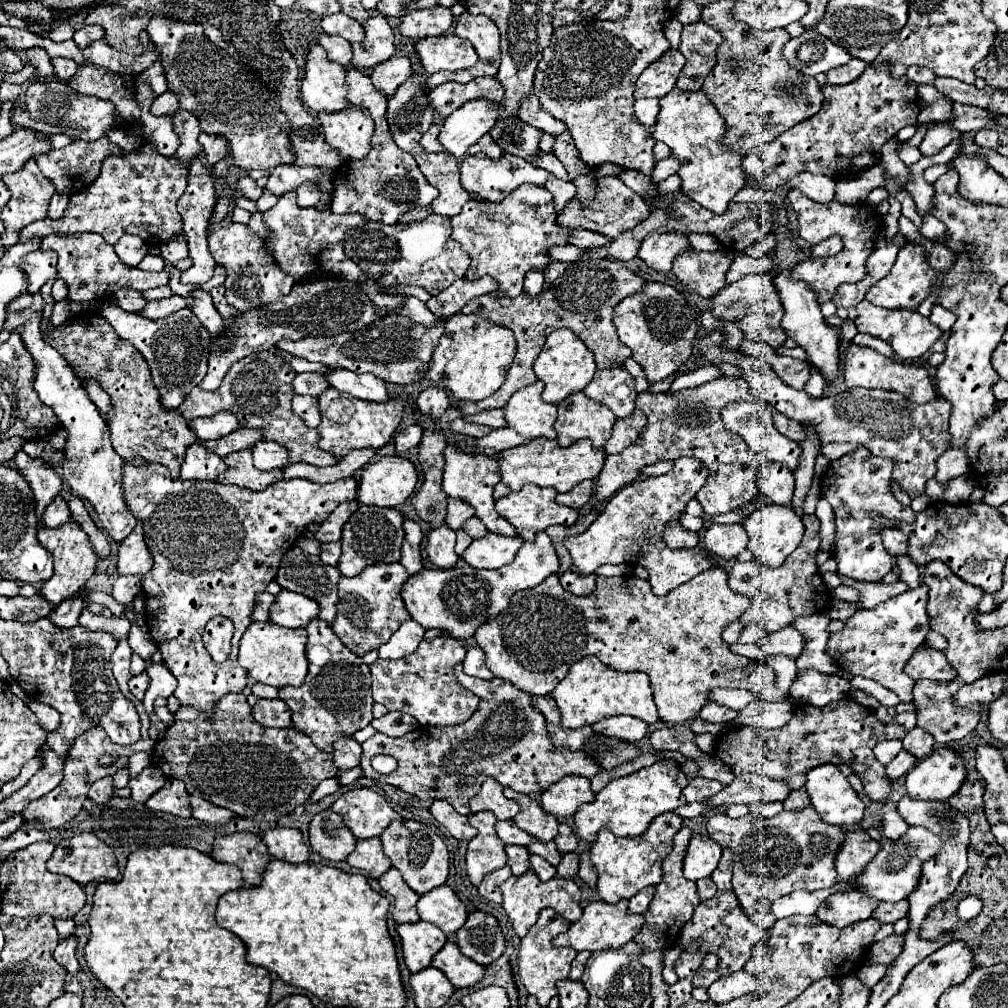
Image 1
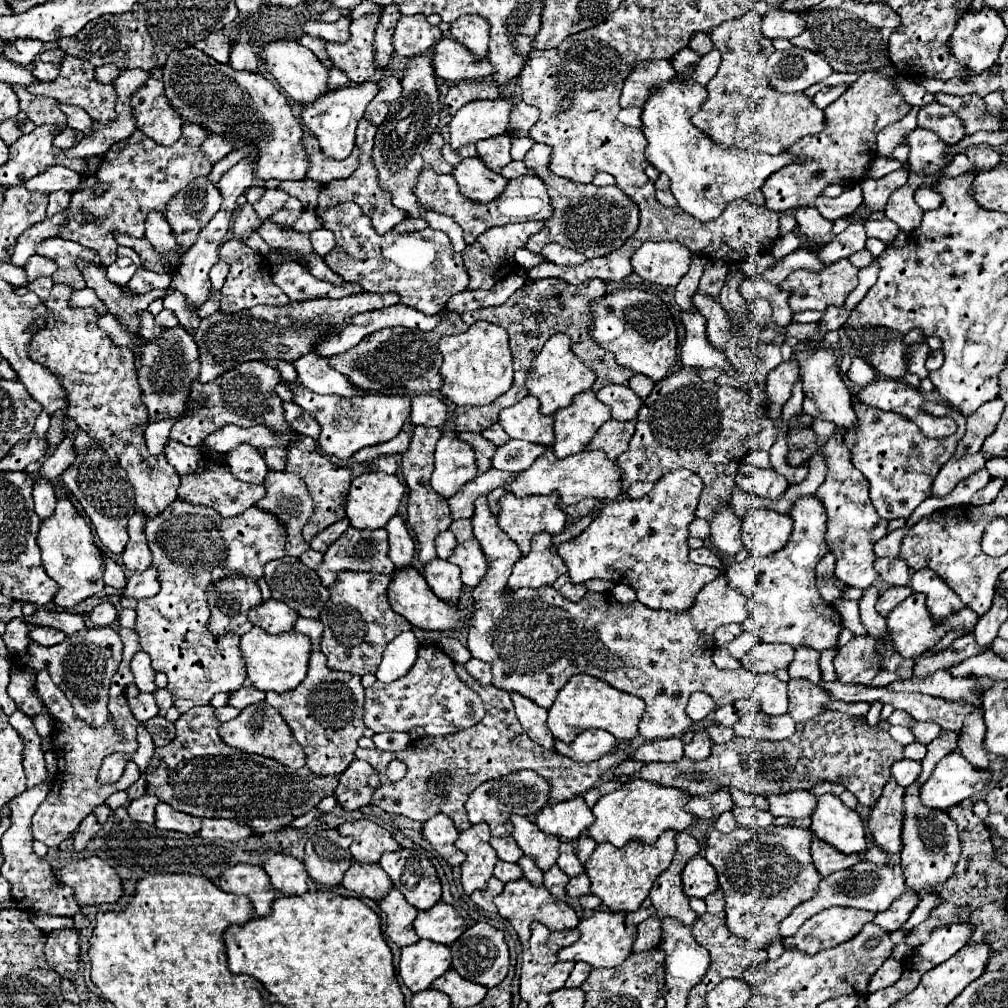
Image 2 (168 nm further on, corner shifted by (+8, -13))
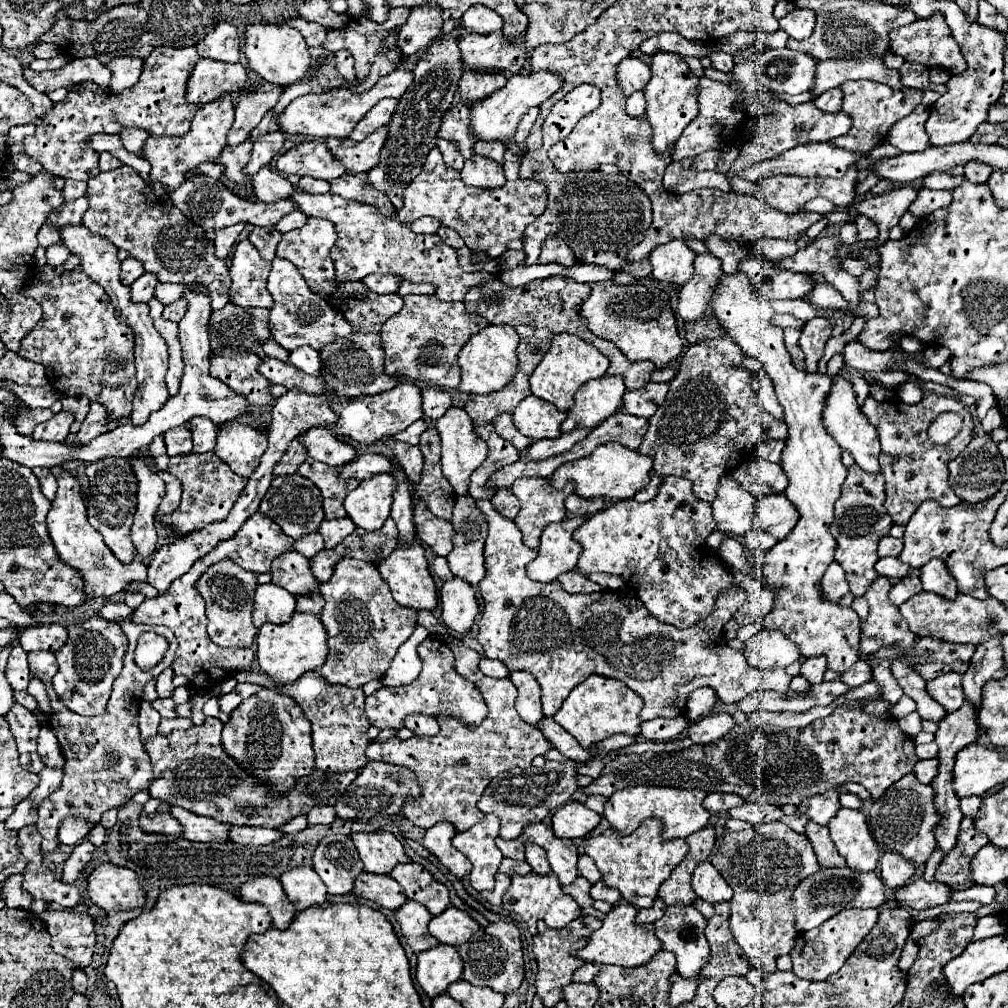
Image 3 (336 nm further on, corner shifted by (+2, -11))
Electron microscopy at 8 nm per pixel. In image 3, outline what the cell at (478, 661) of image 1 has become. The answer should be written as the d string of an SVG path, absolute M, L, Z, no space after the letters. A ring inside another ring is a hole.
M483 658L479 662L479 668L485 676L491 676L491 678L507 678L507 674L509 674L509 670L501 662L489 660L489 658Z

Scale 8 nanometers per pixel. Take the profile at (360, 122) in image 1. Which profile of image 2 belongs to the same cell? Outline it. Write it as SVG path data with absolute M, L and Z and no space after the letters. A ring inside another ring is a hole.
M363 82L359 86L331 90L323 98L319 98L315 104L303 108L303 112L301 112L303 124L319 140L319 146L323 148L325 156L331 156L335 160L345 160L353 152L357 122L363 118L367 104L369 104L369 100L373 100L377 90L379 88L375 82Z

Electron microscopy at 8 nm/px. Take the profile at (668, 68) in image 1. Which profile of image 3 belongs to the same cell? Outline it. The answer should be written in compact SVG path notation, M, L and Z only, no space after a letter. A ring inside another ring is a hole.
M625 58L617 66L617 82L625 96L631 96L633 92L643 90L649 78L651 78L649 66L639 58Z

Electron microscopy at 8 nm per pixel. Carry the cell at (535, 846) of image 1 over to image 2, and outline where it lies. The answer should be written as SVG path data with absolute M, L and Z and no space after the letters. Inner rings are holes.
M557 864L551 866L551 868L543 874L543 878L545 878L545 888L547 888L553 896L557 896L557 898L567 898L567 894L565 894L567 874L561 872Z

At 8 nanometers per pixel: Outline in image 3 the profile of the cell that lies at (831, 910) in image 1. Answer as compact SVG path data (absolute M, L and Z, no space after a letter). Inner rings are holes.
M849 908L849 910L841 910L839 914L835 914L827 922L823 922L819 928L803 932L801 936L797 936L795 948L791 950L793 974L797 974L799 978L805 978L805 980L823 982L825 978L835 974L845 964L845 960L853 954L857 944L861 944L863 938L871 932L877 918L879 918L877 908L869 908L869 910Z

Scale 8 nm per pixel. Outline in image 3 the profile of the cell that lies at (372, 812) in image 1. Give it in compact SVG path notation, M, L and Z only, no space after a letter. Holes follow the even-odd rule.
M391 832L353 834L351 838L363 860L363 870L369 874L389 874L393 866L409 860L405 848Z

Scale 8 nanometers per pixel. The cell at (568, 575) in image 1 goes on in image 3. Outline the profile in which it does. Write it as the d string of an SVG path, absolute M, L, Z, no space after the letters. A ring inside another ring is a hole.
M577 570L561 574L559 582L561 582L563 590L565 590L565 592L571 592L571 594L577 594L577 592L583 592L583 594L591 594L591 592L597 592L597 590L601 590L601 588L599 588L595 582L591 582L587 576L579 574Z

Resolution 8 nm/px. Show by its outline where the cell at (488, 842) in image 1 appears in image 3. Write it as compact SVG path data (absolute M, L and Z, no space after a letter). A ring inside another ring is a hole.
M493 814L483 816L483 820L467 832L457 832L453 836L453 846L463 852L473 864L469 880L477 892L493 890L493 876L503 860L501 850L495 846L497 836L499 818Z

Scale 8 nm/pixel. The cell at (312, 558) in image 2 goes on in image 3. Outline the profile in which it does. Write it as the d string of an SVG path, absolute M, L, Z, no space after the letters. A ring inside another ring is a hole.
M313 532L313 534L305 536L305 538L295 540L295 542L293 542L293 548L295 548L297 552L301 552L303 556L313 558L313 556L323 548L323 538L321 538L321 534Z

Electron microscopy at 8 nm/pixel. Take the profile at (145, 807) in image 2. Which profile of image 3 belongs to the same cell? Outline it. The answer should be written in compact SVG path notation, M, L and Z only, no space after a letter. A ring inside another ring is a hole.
M151 814L151 816L141 816L139 818L139 828L149 834L167 834L173 838L183 838L181 824L171 818L171 814Z

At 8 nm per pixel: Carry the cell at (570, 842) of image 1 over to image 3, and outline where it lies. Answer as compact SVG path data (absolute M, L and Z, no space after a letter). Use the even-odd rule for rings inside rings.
M581 854L579 856L579 876L587 878L591 884L595 884L595 882L601 880L601 872L597 870L595 862L587 854Z

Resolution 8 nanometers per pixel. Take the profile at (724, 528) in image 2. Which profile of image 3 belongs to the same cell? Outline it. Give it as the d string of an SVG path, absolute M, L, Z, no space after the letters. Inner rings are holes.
M731 476L721 478L717 488L717 498L713 500L713 518L717 520L717 528L731 534L731 536L743 536L751 526L755 518L755 498Z

